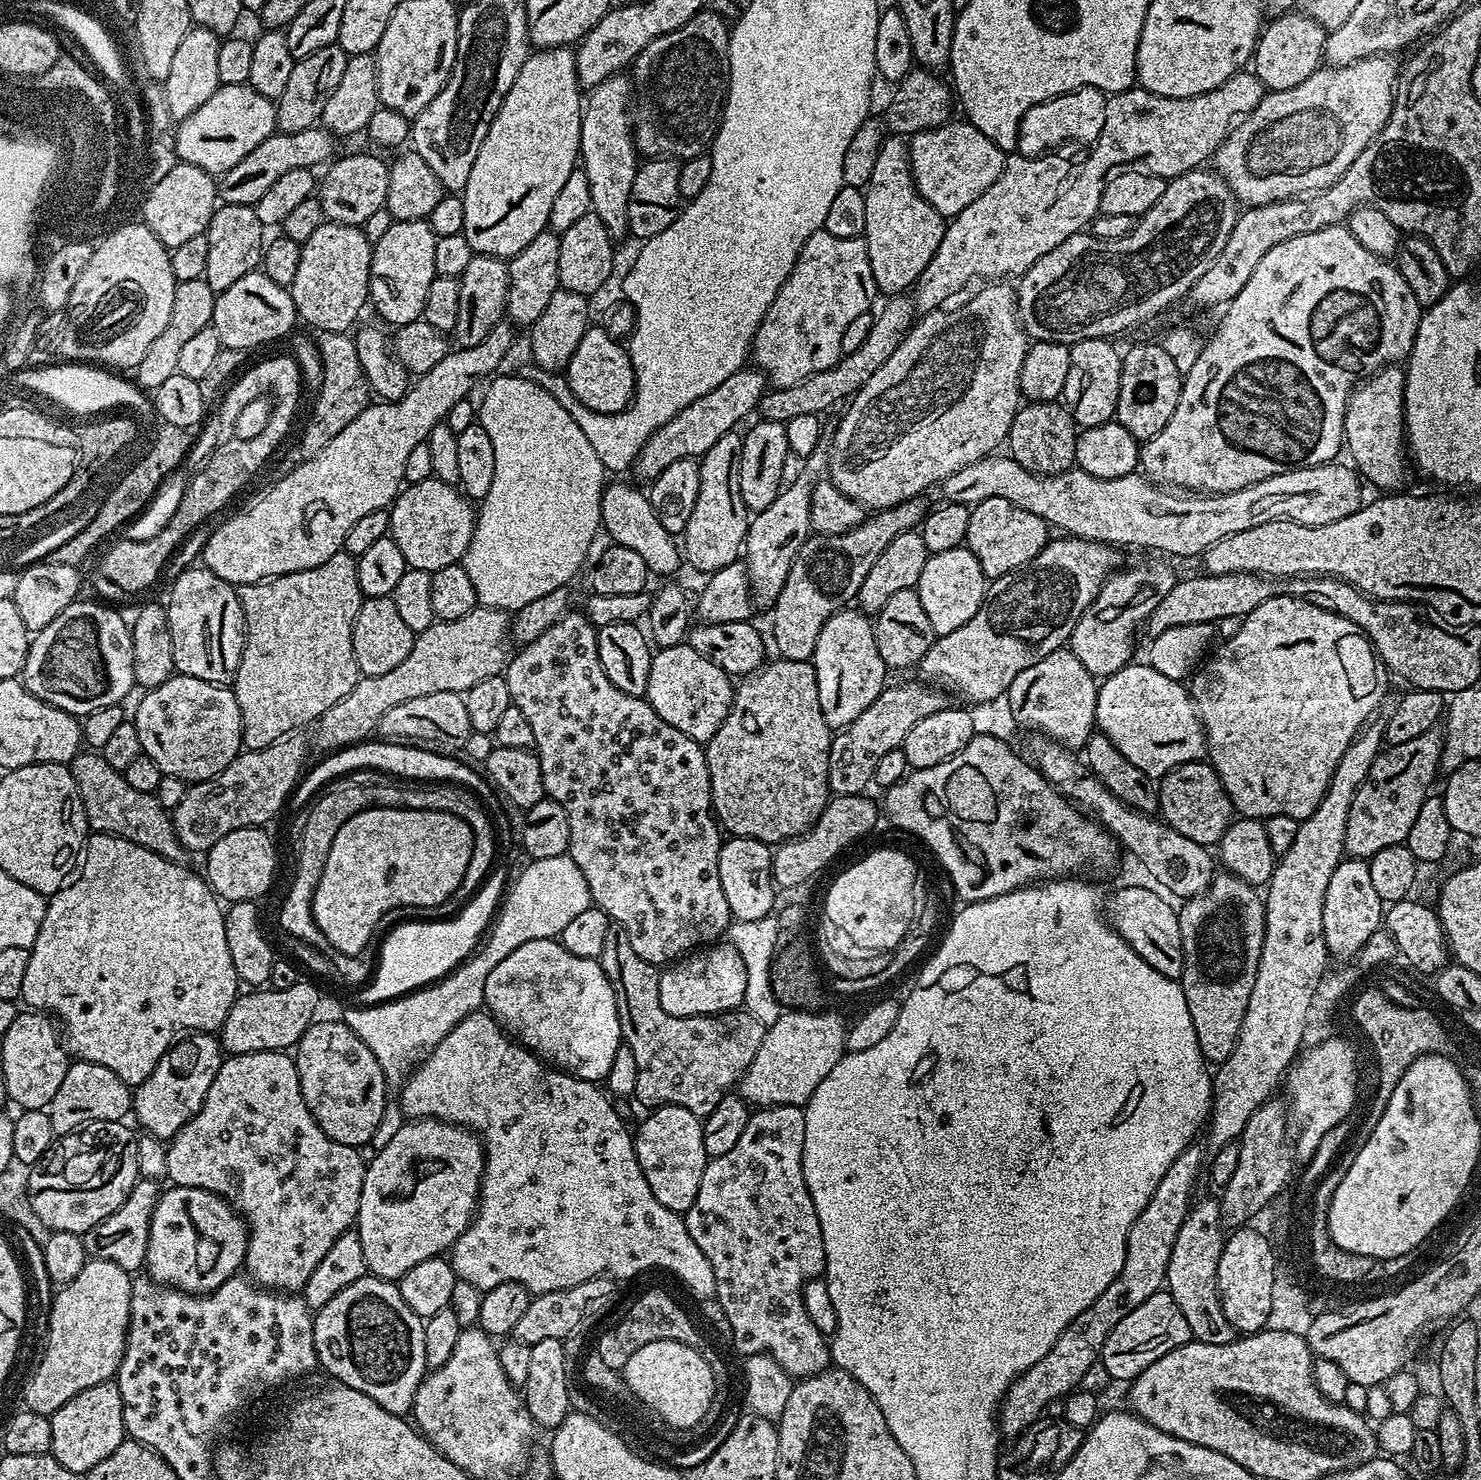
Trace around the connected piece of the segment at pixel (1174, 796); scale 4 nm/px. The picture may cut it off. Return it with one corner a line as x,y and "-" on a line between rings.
1204,760
1186,762
1170,770
1159,781
1159,815
1178,834
1205,846
1219,845
1226,830
1234,821
1232,799
1226,794
1211,763

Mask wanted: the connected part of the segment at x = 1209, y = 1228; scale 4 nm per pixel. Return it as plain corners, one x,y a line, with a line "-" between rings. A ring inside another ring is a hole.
1215,1199
1193,1203
1188,1209
1186,1218
1178,1230
1178,1238
1174,1242
1174,1250
1170,1250
1170,1262
1166,1277
1166,1290
1178,1302
1178,1310
1182,1310
1186,1323
1190,1325
1192,1339
1201,1340
1207,1344
1225,1344
1237,1339
1238,1333
1230,1322
1226,1322
1226,1314
1222,1314
1222,1302
1216,1285
1218,1274
1218,1258
1222,1258
1222,1246
1226,1239
1224,1217
1220,1215
1220,1205

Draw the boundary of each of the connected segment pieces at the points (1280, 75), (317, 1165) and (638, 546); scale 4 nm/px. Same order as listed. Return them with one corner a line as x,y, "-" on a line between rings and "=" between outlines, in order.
1299,10
1286,12
1282,16
1269,19
1263,25
1260,39
1256,41
1256,51
1250,61
1251,71
1269,92
1294,90
1294,86
1306,82
1322,66
1324,60
1324,38
1326,30
1314,18
=
287,1051
251,1052
241,1056
228,1056
225,1059
218,1074
214,1074
214,1082
210,1082
210,1090
206,1090
206,1098
198,1114
194,1114
194,1118
190,1118
190,1122
186,1122
186,1126
182,1126
182,1130
178,1130
178,1134
172,1137
168,1144
167,1179
175,1187
190,1186
210,1190
215,1196
221,1196
223,1200
227,1200
248,1225
248,1249
243,1262
247,1275
261,1288
279,1290
284,1294
296,1294
303,1289
310,1274
314,1274
318,1262
326,1258
326,1250
330,1250
330,1246
338,1242
342,1233
349,1231
355,1225
358,1206
362,1198
362,1182
366,1167
365,1157
362,1158
360,1155
362,1155
361,1149
351,1148
342,1142
334,1142
322,1130
322,1126
318,1126
314,1114
310,1114
306,1106
306,1098
302,1098
302,1086
298,1078
296,1061
=
609,483
604,489
604,497
600,503
600,519
603,527
608,528
612,535
611,539
617,544
635,550
642,562
646,562
649,573
653,577
672,578
676,571
682,568
682,552
674,541
673,533
658,522
658,514
654,514
654,506
648,501
647,495
643,491
639,492
636,488
631,488
628,484

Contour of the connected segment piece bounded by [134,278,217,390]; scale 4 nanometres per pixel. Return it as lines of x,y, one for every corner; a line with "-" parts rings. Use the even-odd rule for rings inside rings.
203,278
177,283
174,290
174,310
170,310
170,322
166,322
166,330
162,330
162,334
158,334
158,338
150,342
146,355
134,370
134,380
140,388
155,390
162,386
162,382
166,382
166,378
170,378
170,374
178,372
178,357
184,345
194,334
198,334
198,330
211,325
216,298
217,293
210,290

